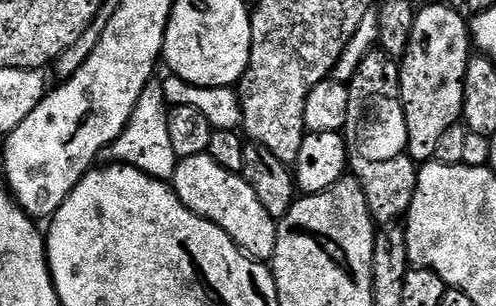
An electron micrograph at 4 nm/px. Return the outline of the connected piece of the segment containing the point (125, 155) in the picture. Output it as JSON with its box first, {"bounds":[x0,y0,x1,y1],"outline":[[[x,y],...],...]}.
{"bounds":[107,81,178,181],"outline":[[[156,81],[148,83],[146,89],[142,89],[142,95],[138,97],[138,105],[134,105],[134,113],[126,129],[108,146],[107,158],[114,163],[128,163],[155,179],[171,181],[178,160],[174,145],[170,141],[168,113],[169,108],[166,106],[161,84]]]}

